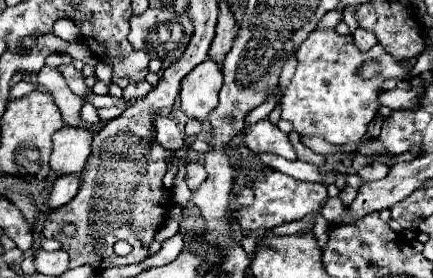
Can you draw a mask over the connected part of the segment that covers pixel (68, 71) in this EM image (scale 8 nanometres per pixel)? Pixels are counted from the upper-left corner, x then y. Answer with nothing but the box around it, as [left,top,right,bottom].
[59,64,93,100]

